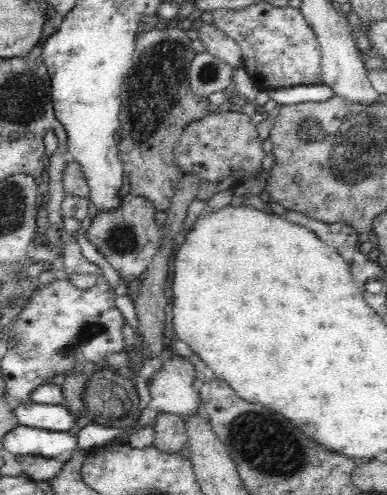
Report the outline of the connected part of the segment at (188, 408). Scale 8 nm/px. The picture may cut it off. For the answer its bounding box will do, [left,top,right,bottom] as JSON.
[110,357,201,444]

